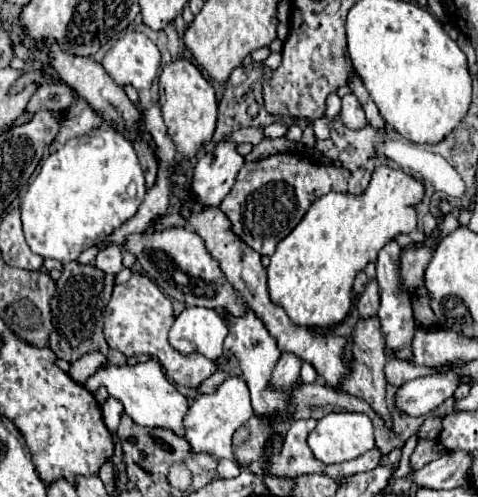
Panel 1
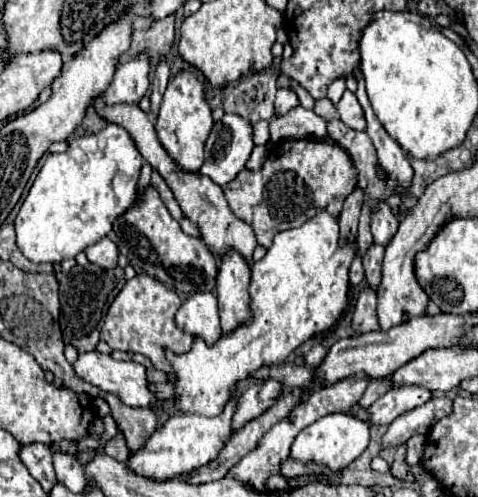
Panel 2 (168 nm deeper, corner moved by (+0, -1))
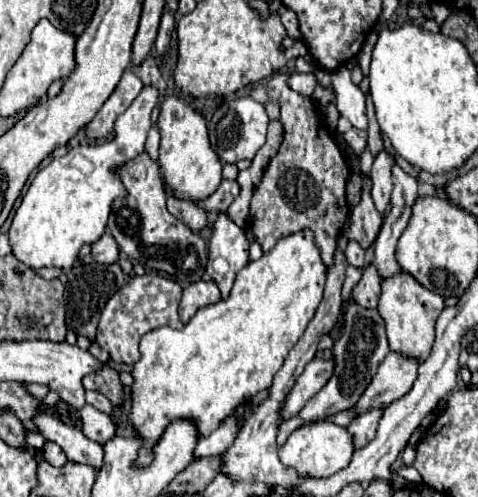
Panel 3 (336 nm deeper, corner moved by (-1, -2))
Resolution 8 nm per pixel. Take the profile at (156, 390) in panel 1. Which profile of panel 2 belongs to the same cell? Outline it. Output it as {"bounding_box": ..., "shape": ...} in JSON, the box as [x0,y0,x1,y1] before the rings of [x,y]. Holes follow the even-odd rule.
{"bounding_box":[72,350,156,408],"shape":[[[96,350],[92,352],[80,352],[76,362],[72,364],[74,372],[84,378],[86,382],[98,386],[104,392],[112,392],[118,394],[118,398],[122,398],[122,402],[126,402],[128,406],[138,406],[138,408],[152,408],[156,404],[156,396],[148,390],[148,382],[146,382],[146,368],[142,364],[136,362],[120,362],[110,358],[110,354],[100,354]]]}

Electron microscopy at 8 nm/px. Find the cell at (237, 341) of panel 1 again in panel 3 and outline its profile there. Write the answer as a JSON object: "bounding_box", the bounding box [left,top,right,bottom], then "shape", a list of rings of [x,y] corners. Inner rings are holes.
{"bounding_box":[207,213,249,299],"shape":[[[219,213],[213,225],[213,237],[209,241],[209,263],[207,271],[211,271],[211,279],[217,283],[221,295],[227,299],[231,293],[237,271],[241,271],[249,263],[249,241],[233,221],[227,219],[225,213]]]}

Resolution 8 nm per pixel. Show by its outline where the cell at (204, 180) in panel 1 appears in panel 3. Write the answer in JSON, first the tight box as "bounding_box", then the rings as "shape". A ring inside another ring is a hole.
{"bounding_box":[209,97,267,165],"shape":[[[239,97],[229,103],[219,105],[219,109],[213,113],[209,121],[209,141],[221,163],[235,165],[243,159],[253,159],[255,153],[265,145],[265,133],[267,133],[267,113],[265,107],[259,105],[253,97]]]}

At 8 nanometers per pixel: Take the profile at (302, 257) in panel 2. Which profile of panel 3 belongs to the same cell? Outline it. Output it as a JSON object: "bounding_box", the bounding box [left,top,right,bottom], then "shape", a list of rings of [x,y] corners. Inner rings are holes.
{"bounding_box":[131,229,325,465],"shape":[[[303,229],[293,235],[285,235],[277,245],[265,253],[261,259],[251,261],[243,267],[231,289],[229,299],[219,301],[217,305],[203,307],[183,329],[161,327],[149,331],[141,339],[141,359],[133,367],[133,405],[131,405],[131,423],[137,429],[139,437],[145,439],[145,447],[139,453],[137,465],[151,463],[149,447],[155,443],[165,427],[177,417],[189,417],[197,423],[201,437],[207,437],[219,423],[233,413],[233,409],[243,403],[247,397],[257,391],[269,389],[273,375],[283,365],[291,347],[303,335],[307,323],[313,319],[315,309],[323,299],[325,285],[325,263],[321,259],[319,247],[315,247],[315,233]]]}

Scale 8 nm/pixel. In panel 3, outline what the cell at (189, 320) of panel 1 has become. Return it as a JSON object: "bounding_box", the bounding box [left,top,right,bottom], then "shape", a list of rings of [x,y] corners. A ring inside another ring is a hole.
{"bounding_box":[179,281,221,323],"shape":[[[197,281],[183,289],[183,299],[179,303],[179,317],[183,323],[189,323],[199,307],[209,307],[211,303],[219,303],[221,293],[213,281]]]}

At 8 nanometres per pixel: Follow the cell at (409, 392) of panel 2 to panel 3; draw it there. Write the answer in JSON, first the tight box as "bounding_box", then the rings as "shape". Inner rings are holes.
{"bounding_box":[347,409,383,449],"shape":[[[371,409],[351,421],[351,425],[347,429],[355,437],[355,449],[365,447],[375,437],[375,431],[377,431],[381,417],[383,417],[383,409]]]}

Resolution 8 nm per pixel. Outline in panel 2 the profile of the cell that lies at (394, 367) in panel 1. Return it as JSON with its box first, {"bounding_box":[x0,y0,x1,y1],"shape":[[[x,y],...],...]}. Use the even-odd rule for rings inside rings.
{"bounding_box":[358,380,386,408],"shape":[[[370,380],[370,386],[366,388],[366,392],[362,394],[362,398],[358,400],[360,408],[368,408],[372,402],[376,402],[382,394],[386,392],[386,384],[384,380]]]}

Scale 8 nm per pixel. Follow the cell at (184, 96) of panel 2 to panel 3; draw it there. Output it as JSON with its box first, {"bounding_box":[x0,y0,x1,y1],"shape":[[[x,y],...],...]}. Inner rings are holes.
{"bounding_box":[157,97,221,201],"shape":[[[165,97],[161,103],[161,113],[157,121],[157,129],[161,133],[159,147],[159,165],[165,171],[165,185],[177,195],[191,201],[209,197],[221,183],[221,161],[209,145],[207,137],[207,121],[201,111],[193,109],[179,97]]]}

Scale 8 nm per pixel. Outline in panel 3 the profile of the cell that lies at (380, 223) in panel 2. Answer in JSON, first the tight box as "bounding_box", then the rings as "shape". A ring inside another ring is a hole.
{"bounding_box":[371,151,395,215],"shape":[[[381,151],[375,161],[373,161],[373,169],[371,169],[371,197],[375,203],[375,209],[379,215],[385,213],[387,205],[389,205],[389,197],[393,191],[393,181],[391,181],[391,165],[395,163],[395,159],[387,153]]]}

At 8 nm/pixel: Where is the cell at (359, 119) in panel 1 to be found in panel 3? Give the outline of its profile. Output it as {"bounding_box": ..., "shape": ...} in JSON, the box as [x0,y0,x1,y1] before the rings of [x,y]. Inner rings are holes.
{"bounding_box":[331,67,367,129],"shape":[[[339,67],[331,73],[333,77],[333,93],[335,93],[335,105],[343,117],[351,121],[357,129],[367,129],[367,117],[365,117],[365,95],[363,91],[353,85],[351,73],[347,67]]]}

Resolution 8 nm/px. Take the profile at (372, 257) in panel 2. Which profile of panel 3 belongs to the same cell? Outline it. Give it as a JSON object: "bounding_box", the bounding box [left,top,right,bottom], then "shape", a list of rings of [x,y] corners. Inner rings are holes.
{"bounding_box":[347,175,383,249],"shape":[[[363,175],[363,197],[361,203],[351,209],[349,225],[347,225],[347,237],[355,239],[363,249],[373,247],[373,241],[377,239],[383,223],[383,217],[375,211],[369,189],[371,189],[371,181]]]}

